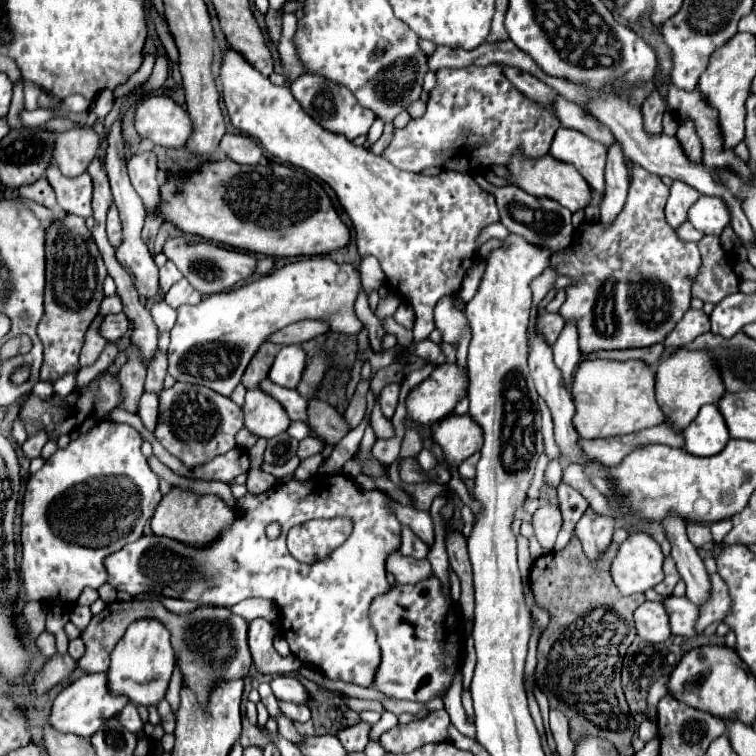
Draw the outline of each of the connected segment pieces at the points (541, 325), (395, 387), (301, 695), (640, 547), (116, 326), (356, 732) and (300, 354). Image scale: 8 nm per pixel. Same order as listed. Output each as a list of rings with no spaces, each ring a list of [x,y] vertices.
[[[542,311],[540,317],[538,317],[538,329],[542,331],[542,335],[546,337],[546,341],[552,345],[558,335],[562,333],[566,321],[562,319],[560,313],[548,313],[548,311]]]
[[[388,383],[382,393],[380,393],[380,407],[382,407],[382,413],[384,417],[392,419],[394,411],[396,411],[396,405],[398,405],[398,393],[400,393],[400,385],[398,383]]]
[[[274,677],[270,687],[278,699],[298,703],[298,705],[308,705],[310,701],[310,691],[294,677]]]
[[[632,533],[612,561],[612,579],[622,595],[644,593],[664,579],[662,563],[660,545],[646,533]]]
[[[124,313],[106,315],[106,317],[102,319],[102,325],[98,327],[98,331],[100,331],[100,335],[102,335],[106,341],[116,341],[116,339],[120,339],[120,337],[126,333],[128,323],[130,323],[130,321],[126,319]]]
[[[358,723],[358,725],[346,727],[338,733],[338,739],[348,751],[364,751],[364,747],[370,741],[370,725]]]
[[[284,345],[270,369],[270,381],[288,389],[294,389],[302,377],[306,365],[306,353],[300,345]]]

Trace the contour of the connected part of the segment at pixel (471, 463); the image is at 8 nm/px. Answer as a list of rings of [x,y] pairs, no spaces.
[[[478,453],[470,455],[470,457],[458,467],[460,475],[462,475],[464,479],[474,479],[474,467],[476,467],[476,463],[478,463]]]

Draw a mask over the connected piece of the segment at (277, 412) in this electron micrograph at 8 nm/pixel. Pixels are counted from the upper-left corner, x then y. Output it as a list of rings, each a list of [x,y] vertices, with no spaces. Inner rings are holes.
[[[260,387],[246,391],[246,403],[242,409],[244,409],[244,427],[256,437],[270,439],[278,433],[284,433],[290,425],[284,407]]]

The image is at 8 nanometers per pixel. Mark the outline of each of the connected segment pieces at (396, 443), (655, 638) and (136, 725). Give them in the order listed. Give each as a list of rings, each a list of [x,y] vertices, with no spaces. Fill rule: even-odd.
[[[394,417],[392,419],[394,427],[396,427],[396,437],[394,439],[378,439],[374,445],[372,445],[372,455],[382,461],[382,463],[394,463],[398,459],[398,453],[400,453],[400,443],[402,443],[402,437],[404,437],[404,419],[398,419]]]
[[[644,601],[634,613],[634,621],[638,635],[648,643],[662,643],[670,637],[668,613],[662,603]]]
[[[128,703],[128,705],[124,707],[124,711],[118,715],[118,721],[120,721],[128,731],[134,731],[134,733],[140,733],[140,731],[144,729],[144,723],[142,723],[142,719],[140,719],[140,715],[138,715],[138,709],[136,709],[132,703]]]

